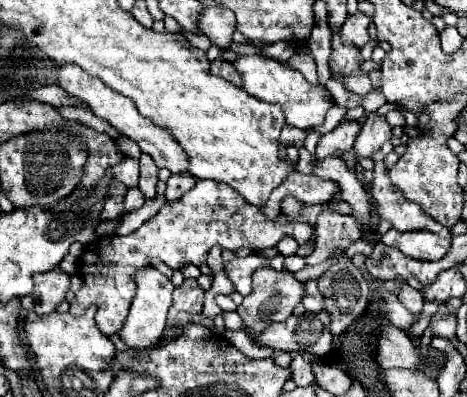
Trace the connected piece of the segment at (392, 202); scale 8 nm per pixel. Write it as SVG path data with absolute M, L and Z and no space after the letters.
M375 152L373 160L373 182L371 182L371 198L375 200L375 208L379 218L389 220L395 230L409 232L409 230L429 230L437 236L451 238L451 230L441 226L439 222L431 220L415 202L409 202L403 198L399 188L395 188L389 180L389 172L383 164L385 154Z

